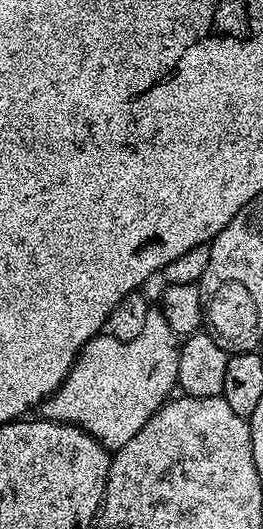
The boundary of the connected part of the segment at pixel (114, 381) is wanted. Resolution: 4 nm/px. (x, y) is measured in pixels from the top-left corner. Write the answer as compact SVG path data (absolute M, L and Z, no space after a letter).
M150 310L144 330L131 341L99 334L84 345L64 382L43 400L40 412L45 419L77 424L108 450L117 450L136 438L140 430L171 399L178 383L180 336L168 324L161 310Z

